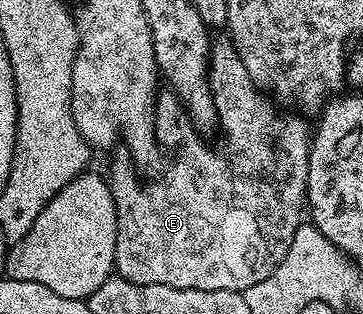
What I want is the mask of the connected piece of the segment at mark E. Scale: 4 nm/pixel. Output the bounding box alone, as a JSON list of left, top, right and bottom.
[106,37,310,293]

